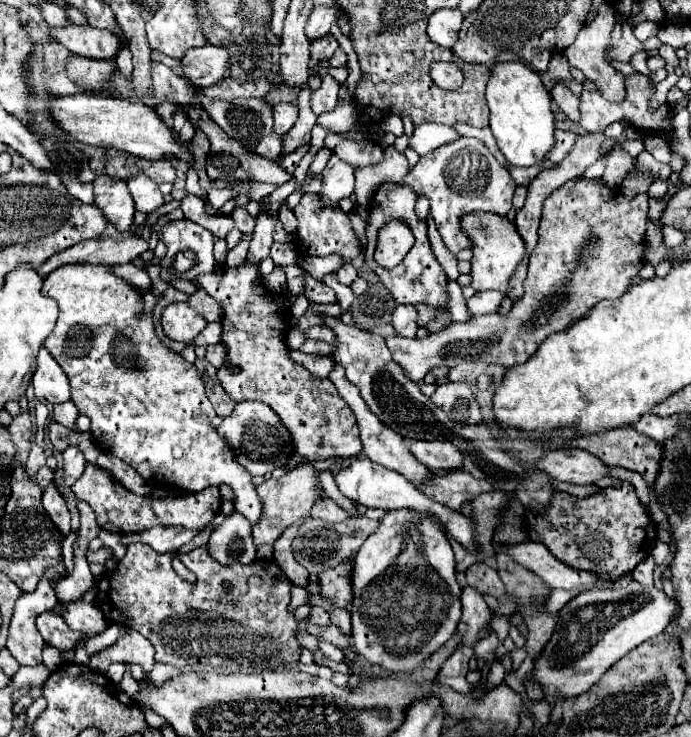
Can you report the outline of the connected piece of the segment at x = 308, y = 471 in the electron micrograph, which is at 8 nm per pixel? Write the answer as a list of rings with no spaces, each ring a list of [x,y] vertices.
[[[297,465],[285,477],[269,479],[269,481],[263,481],[261,485],[257,485],[257,495],[261,495],[261,503],[265,507],[265,517],[257,525],[253,525],[253,543],[255,545],[263,545],[263,543],[273,545],[291,523],[295,523],[297,519],[309,517],[309,509],[313,507],[313,503],[319,497],[315,493],[317,481],[319,479],[317,479],[317,471],[313,469],[313,465]]]

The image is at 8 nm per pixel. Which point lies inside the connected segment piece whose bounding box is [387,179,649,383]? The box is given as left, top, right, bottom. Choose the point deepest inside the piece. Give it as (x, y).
(587, 262)

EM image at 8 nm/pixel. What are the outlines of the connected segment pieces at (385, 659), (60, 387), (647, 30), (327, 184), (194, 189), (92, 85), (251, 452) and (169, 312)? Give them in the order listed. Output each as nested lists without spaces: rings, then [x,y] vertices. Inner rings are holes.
[[[387,511],[379,521],[377,531],[371,533],[367,537],[367,541],[361,545],[361,549],[355,553],[355,559],[353,559],[353,589],[355,589],[353,603],[351,603],[353,647],[371,665],[381,665],[389,671],[411,671],[411,669],[419,667],[425,657],[429,657],[433,651],[437,651],[457,631],[457,623],[461,619],[461,601],[459,601],[461,585],[457,583],[457,575],[455,575],[453,549],[447,541],[447,535],[441,531],[441,527],[437,527],[437,519],[433,519],[433,515],[417,515],[417,511]]]
[[[41,347],[39,357],[37,357],[37,369],[33,373],[33,387],[35,387],[37,399],[51,403],[51,405],[71,399],[67,375],[55,363],[55,359],[49,355],[45,347]]]
[[[643,21],[643,23],[637,23],[637,25],[633,27],[633,35],[643,43],[643,41],[647,41],[649,37],[657,35],[657,33],[659,33],[659,29],[661,29],[661,25],[659,25],[659,23]]]
[[[333,153],[327,167],[321,173],[321,179],[323,179],[323,187],[319,191],[319,199],[325,203],[325,207],[333,207],[339,205],[341,199],[353,193],[355,169]]]
[[[193,167],[189,169],[185,191],[187,191],[187,193],[193,193],[193,195],[197,195],[197,197],[201,197],[201,199],[207,200],[207,191],[205,191],[205,189],[201,189],[199,179],[197,179],[197,173],[195,173],[195,169],[193,169]]]
[[[71,55],[67,59],[65,71],[67,71],[67,77],[73,83],[86,90],[107,91],[111,87],[109,81],[111,81],[113,73],[117,71],[117,65],[115,65],[115,57],[107,60],[94,60],[87,57],[79,57],[79,55]]]
[[[261,401],[237,403],[233,413],[217,427],[217,433],[231,447],[233,455],[237,455],[237,463],[241,463],[241,467],[245,467],[251,475],[271,473],[273,469],[287,465],[293,455],[293,439],[289,429],[281,423],[281,419],[277,419],[277,413]]]
[[[173,303],[163,311],[161,325],[169,339],[189,343],[205,329],[207,321],[197,315],[187,303]]]

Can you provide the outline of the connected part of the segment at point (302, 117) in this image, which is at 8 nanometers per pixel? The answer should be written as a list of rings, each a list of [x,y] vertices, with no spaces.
[[[307,87],[307,89],[303,89],[301,93],[299,93],[299,99],[297,99],[297,107],[299,107],[299,119],[297,119],[297,123],[283,135],[283,153],[281,153],[281,157],[277,159],[277,161],[281,161],[285,155],[289,155],[289,153],[293,153],[295,149],[299,149],[301,145],[307,145],[309,141],[311,141],[311,129],[313,129],[313,125],[315,125],[315,121],[317,121],[317,117],[315,117],[315,113],[311,111],[311,89]]]

